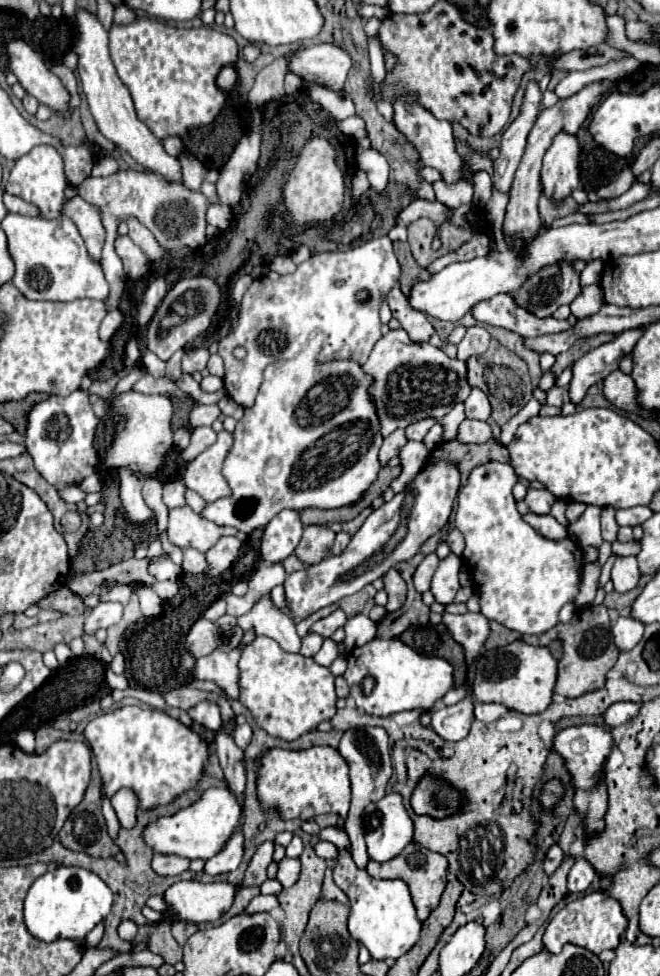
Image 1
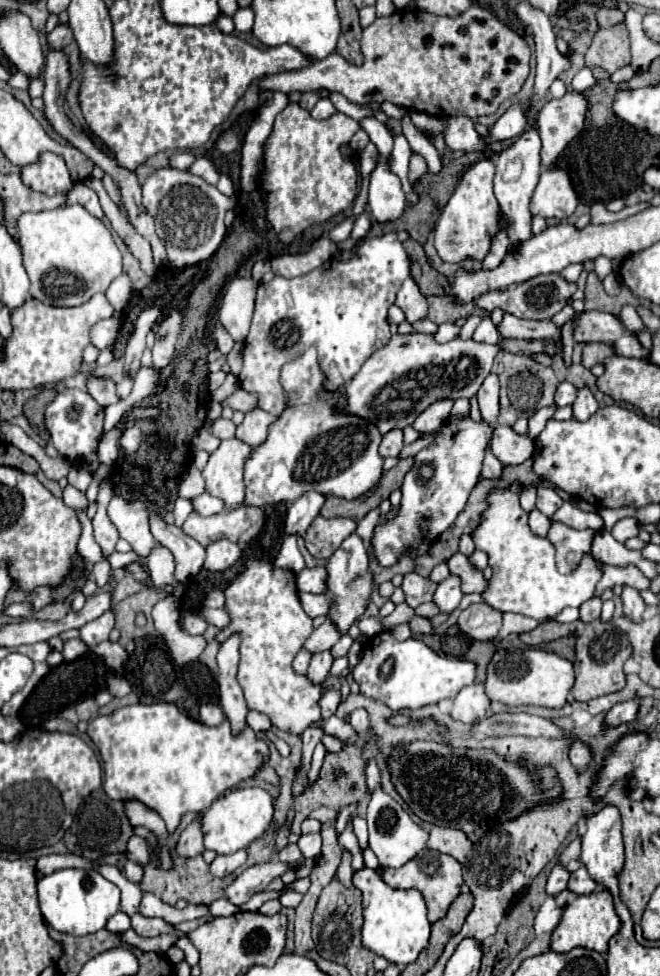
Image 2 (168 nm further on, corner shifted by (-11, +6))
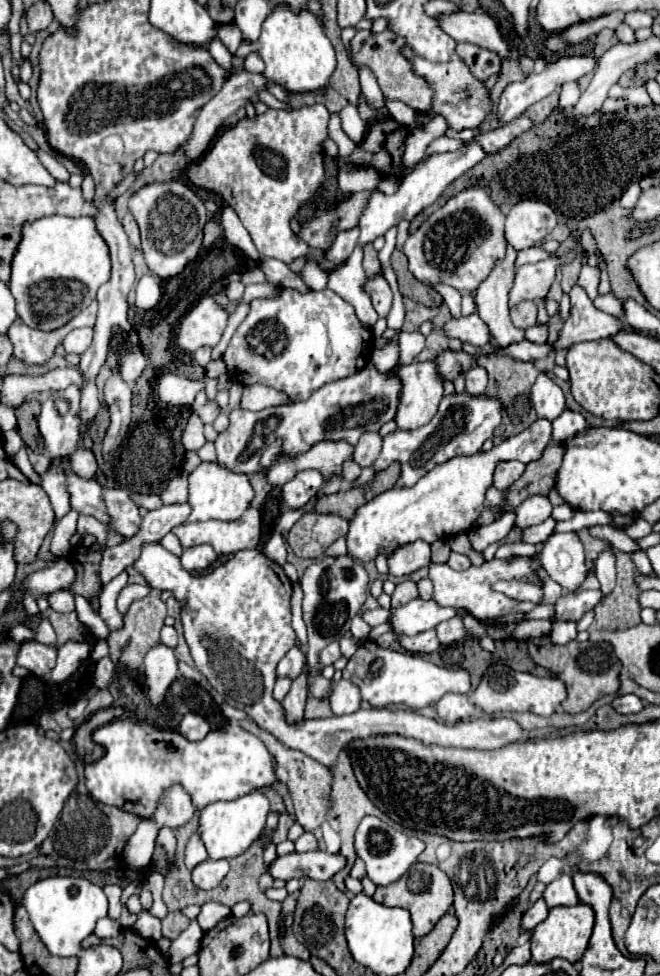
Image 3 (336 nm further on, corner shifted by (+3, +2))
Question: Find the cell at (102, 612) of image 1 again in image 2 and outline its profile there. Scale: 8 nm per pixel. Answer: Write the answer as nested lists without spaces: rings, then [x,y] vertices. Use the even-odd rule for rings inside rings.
[[[106,611],[104,615],[100,615],[98,619],[86,623],[86,627],[80,629],[80,639],[84,645],[88,647],[94,647],[102,641],[108,641],[108,635],[114,627],[114,613],[112,611]]]

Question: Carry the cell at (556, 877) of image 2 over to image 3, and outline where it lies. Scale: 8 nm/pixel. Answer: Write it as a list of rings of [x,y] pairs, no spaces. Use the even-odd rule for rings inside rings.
[[[540,897],[524,915],[522,919],[522,929],[528,931],[528,929],[534,929],[540,921],[544,921],[548,917],[548,907],[546,907],[546,901]]]

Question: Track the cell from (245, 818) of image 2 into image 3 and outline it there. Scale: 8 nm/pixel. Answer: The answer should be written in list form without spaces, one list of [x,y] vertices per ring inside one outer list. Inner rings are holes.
[[[252,791],[240,799],[234,801],[216,801],[206,805],[200,811],[198,821],[198,835],[202,843],[206,845],[210,859],[232,859],[240,853],[244,853],[262,833],[266,825],[266,815],[270,813],[268,799],[260,791]]]

